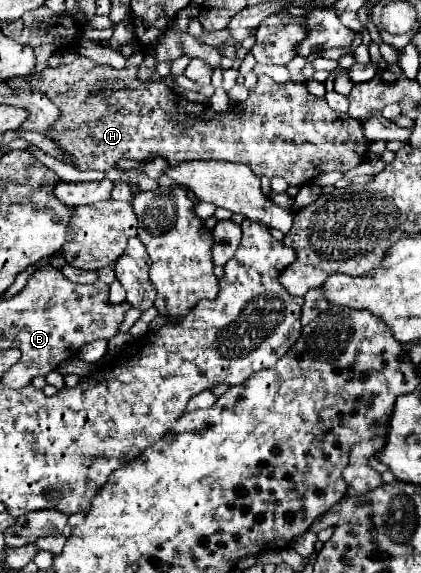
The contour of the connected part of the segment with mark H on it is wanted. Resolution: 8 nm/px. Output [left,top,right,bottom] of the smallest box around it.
[18,58,370,186]

